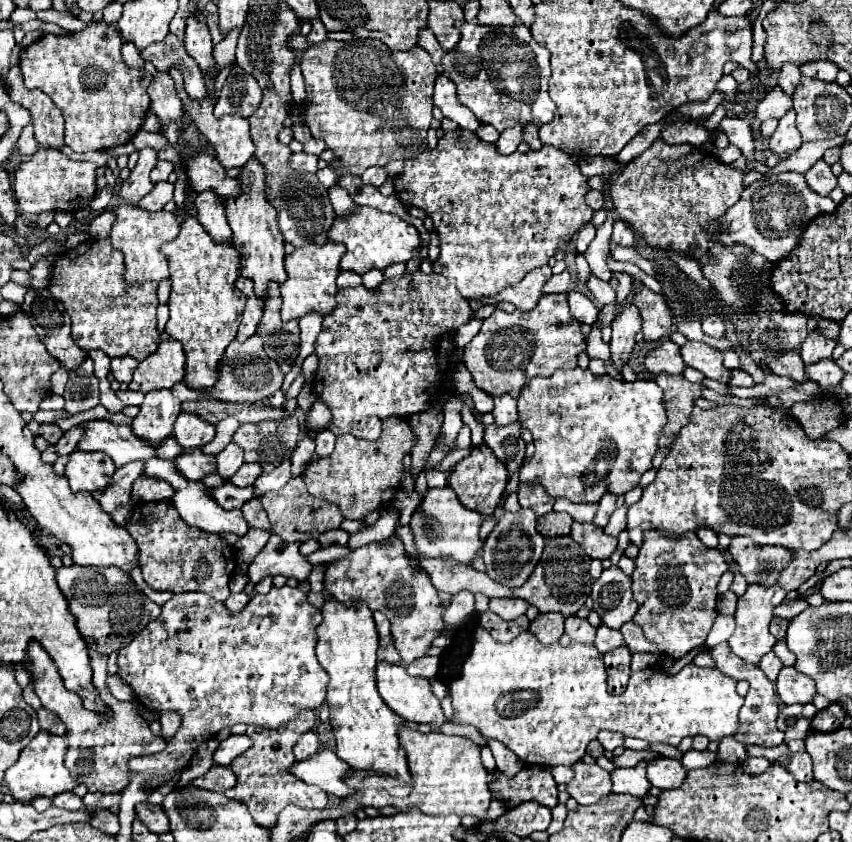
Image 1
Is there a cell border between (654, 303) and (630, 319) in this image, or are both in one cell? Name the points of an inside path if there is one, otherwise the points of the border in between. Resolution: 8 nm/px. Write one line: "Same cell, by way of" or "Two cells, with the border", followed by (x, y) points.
Two cells, with the border (625, 305), (634, 304), (634, 306), (637, 307), (637, 309), (639, 310), (642, 319), (641, 331)

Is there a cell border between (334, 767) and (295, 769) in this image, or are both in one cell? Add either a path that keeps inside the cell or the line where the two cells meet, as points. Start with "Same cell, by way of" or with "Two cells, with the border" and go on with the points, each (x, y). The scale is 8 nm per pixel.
Same cell, by way of (314, 769)

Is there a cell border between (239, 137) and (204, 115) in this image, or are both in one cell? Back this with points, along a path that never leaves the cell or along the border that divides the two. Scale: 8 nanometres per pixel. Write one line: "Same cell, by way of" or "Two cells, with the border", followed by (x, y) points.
Same cell, by way of (219, 139)

